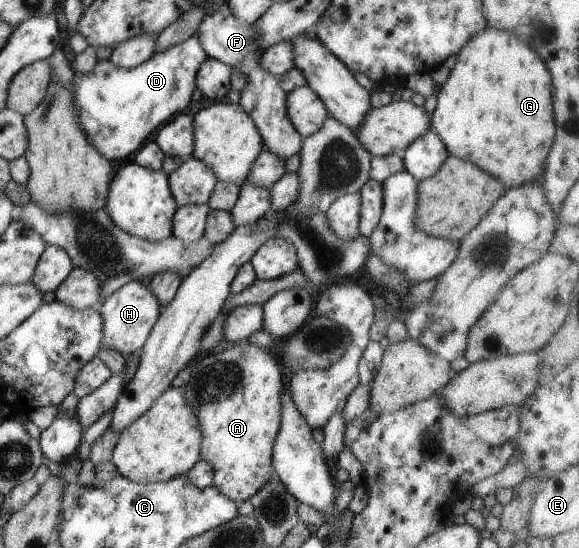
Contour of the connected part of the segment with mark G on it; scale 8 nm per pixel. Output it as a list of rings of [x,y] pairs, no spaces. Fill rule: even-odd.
[[[488,26],[480,34],[472,37],[465,46],[463,46],[463,49],[457,55],[457,64],[455,64],[455,68],[451,70],[447,82],[445,82],[443,86],[438,86],[435,93],[437,97],[437,108],[435,108],[435,112],[431,114],[432,130],[436,134],[439,134],[444,145],[447,146],[450,155],[466,159],[468,162],[471,162],[472,165],[479,166],[480,169],[491,174],[491,177],[496,177],[507,190],[511,187],[517,187],[530,181],[536,181],[543,177],[545,163],[551,154],[556,134],[552,85],[551,72],[544,59],[536,52],[536,50],[533,50],[529,44],[525,44],[523,39],[519,38],[517,34],[513,34],[513,31],[505,31]]]

